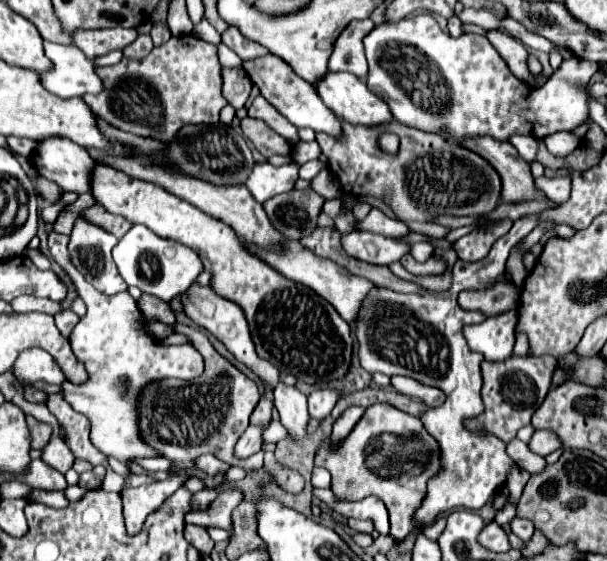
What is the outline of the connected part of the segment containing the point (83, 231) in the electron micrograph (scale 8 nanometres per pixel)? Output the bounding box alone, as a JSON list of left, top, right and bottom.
[69,218,127,294]

